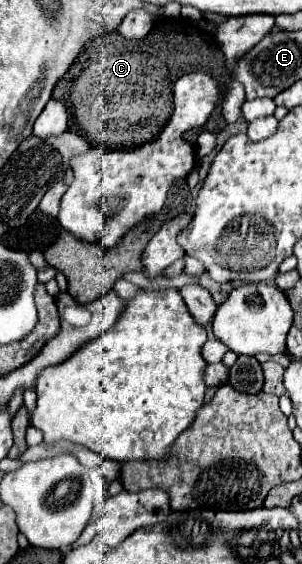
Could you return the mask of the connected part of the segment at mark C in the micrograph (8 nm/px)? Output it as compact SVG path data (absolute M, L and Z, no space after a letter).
M161 19L141 41L123 41L113 35L89 41L55 85L53 99L71 107L91 147L129 151L159 137L173 113L173 85L191 71L227 73L219 43L193 23Z

